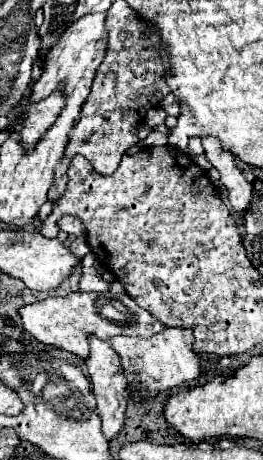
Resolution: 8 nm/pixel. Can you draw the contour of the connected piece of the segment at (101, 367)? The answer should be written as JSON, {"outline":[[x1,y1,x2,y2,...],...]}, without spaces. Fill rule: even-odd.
{"outline":[[88,337,90,343,90,355,86,359,88,365,88,379,90,379,90,391,96,399,96,415,102,419,102,433,106,439,112,439,114,435,120,433,124,425,124,411,126,411,126,399,124,399,124,389,126,389,126,377,124,369,120,369,120,355,110,347,108,341,100,341,98,337]]}

